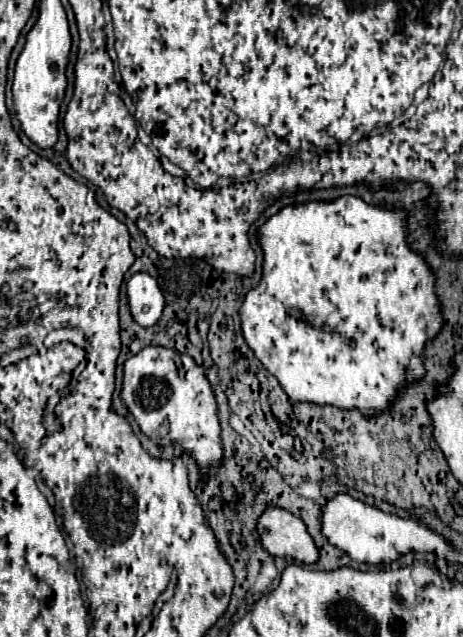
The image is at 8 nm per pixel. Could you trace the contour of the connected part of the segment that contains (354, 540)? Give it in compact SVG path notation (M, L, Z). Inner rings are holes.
M338 493L332 501L322 507L322 533L328 537L332 545L350 555L356 563L392 563L398 555L408 551L446 551L446 541L412 519L400 519L396 515L388 515L376 507L370 507L358 499L352 499L346 493Z

